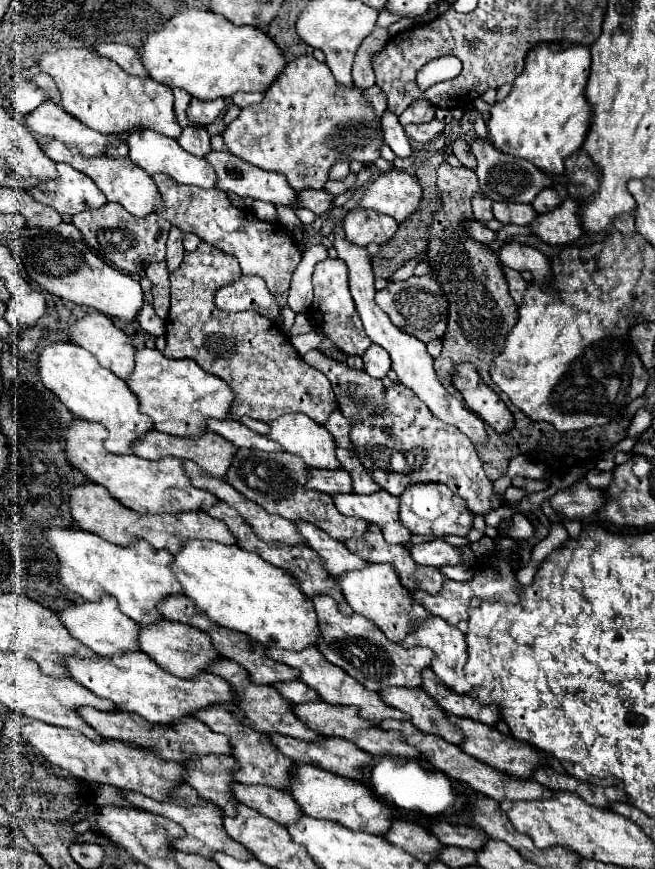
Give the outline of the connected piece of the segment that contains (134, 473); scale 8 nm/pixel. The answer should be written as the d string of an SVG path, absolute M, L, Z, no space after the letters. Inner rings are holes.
M74 419L64 429L64 447L66 459L72 467L76 467L88 481L104 485L108 493L120 501L124 507L144 515L144 513L180 513L180 509L204 509L204 505L212 505L218 501L212 493L196 489L190 485L180 459L176 457L162 457L162 461L148 461L136 455L114 455L108 453L102 443L106 439L106 427Z

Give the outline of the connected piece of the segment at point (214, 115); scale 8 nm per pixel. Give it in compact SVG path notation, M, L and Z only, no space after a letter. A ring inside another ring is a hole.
M192 99L188 105L188 119L192 125L196 127L206 127L210 123L214 123L218 119L218 115L226 109L226 101L224 99L214 99L214 101L200 101L200 99Z

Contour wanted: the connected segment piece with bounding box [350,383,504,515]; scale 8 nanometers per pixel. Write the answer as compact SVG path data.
M402 383L384 389L384 401L384 413L364 421L352 421L350 425L350 449L380 489L398 497L414 483L446 483L476 515L486 515L492 507L498 509L504 505L504 495L494 491L494 483L486 477L476 449L464 433L434 417Z

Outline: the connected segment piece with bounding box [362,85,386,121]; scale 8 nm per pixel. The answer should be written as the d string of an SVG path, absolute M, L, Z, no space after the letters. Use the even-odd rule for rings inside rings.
M374 85L374 87L364 89L364 91L362 91L362 97L372 105L374 113L376 113L376 119L380 121L380 119L382 119L382 113L386 111L386 95L378 89L378 85Z

